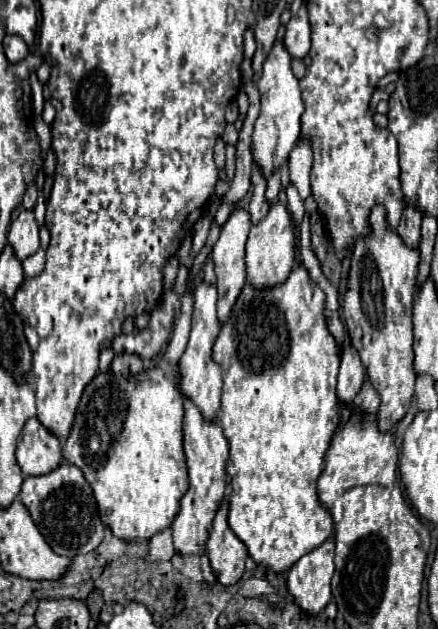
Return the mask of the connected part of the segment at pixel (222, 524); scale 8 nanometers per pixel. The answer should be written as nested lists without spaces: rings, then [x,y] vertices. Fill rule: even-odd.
[[[224,499],[216,511],[216,517],[212,521],[212,529],[208,533],[206,551],[210,557],[210,565],[222,585],[234,585],[240,581],[240,577],[244,573],[244,561],[248,557],[248,549],[230,531],[228,499]]]

